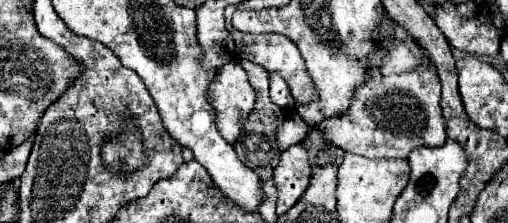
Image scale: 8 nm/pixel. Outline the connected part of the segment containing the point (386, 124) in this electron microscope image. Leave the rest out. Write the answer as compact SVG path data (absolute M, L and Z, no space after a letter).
M397 24L391 42L403 42L413 58L417 58L417 66L407 72L385 76L379 72L381 52L373 54L371 78L355 92L349 114L319 124L325 130L327 140L345 152L367 158L407 158L419 146L443 146L447 140L447 120L439 106L439 80L433 64L415 40Z

